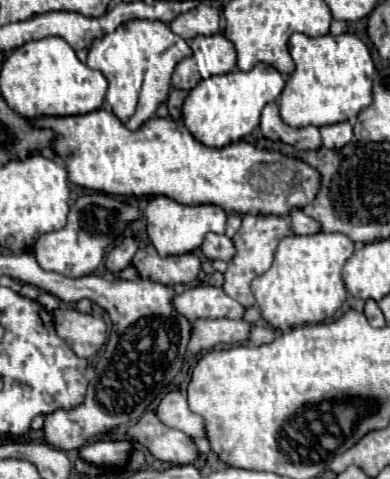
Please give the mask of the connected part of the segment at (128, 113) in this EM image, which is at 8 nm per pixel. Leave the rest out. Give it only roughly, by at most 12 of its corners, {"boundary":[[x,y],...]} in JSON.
{"boundary":[[130,20],[92,42],[88,66],[128,130],[170,94],[192,54],[158,20]]}

